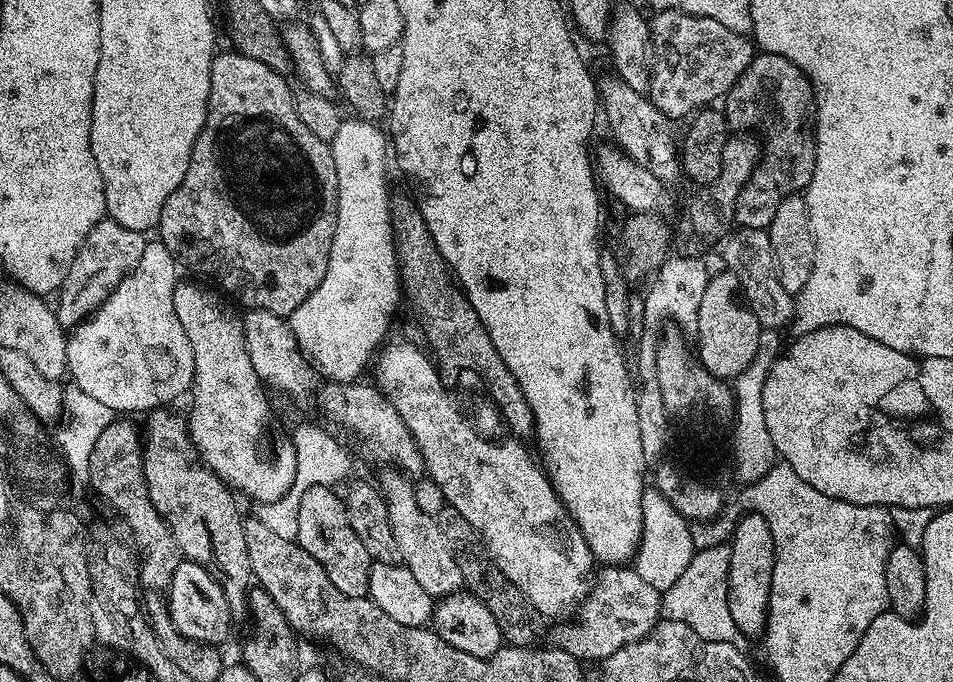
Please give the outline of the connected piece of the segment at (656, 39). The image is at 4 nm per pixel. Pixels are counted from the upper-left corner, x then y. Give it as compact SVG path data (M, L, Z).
M674 10L656 12L653 17L650 31L652 45L656 48L656 64L652 67L647 95L669 120L683 121L701 108L715 105L727 96L746 66L750 66L754 44L745 33L726 30L726 26L714 22L714 18L691 16Z

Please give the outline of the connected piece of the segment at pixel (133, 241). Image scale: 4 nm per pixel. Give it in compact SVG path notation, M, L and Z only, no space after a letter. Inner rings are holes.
M105 218L96 224L86 234L55 297L54 311L60 325L71 330L103 306L104 299L138 266L138 258L142 258L142 250L146 250L148 243L145 233L126 230L126 226L118 226L113 220Z

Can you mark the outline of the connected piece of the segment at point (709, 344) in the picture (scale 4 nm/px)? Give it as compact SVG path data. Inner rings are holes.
M720 270L717 276L716 273L709 275L708 285L706 291L702 293L702 302L698 306L694 325L694 331L696 331L695 355L707 372L725 382L742 374L754 362L761 330L758 318L742 303L739 292L740 283L732 272Z

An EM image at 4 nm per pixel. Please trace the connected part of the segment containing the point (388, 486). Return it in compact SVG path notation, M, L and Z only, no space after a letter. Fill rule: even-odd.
M384 470L378 479L378 487L388 507L390 530L394 530L394 542L400 551L400 560L410 570L410 574L414 574L422 590L426 590L426 594L433 598L451 596L461 591L464 579L458 570L458 562L454 562L454 554L450 554L450 546L446 546L446 538L442 538L436 517L426 514L414 502L413 481L399 470Z

